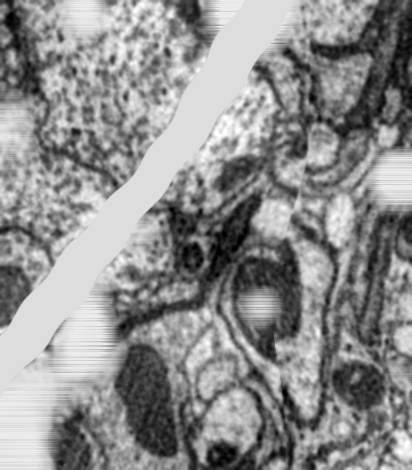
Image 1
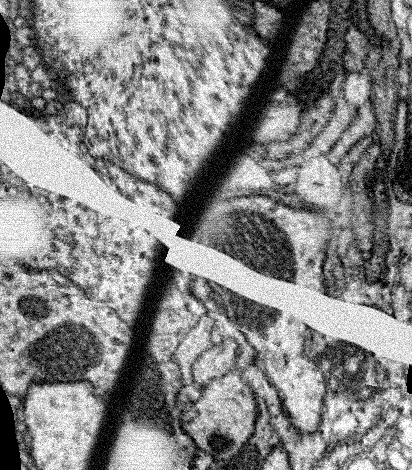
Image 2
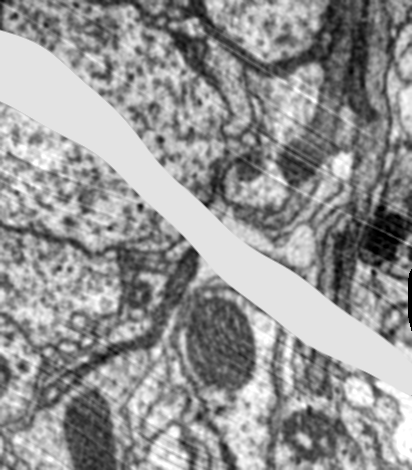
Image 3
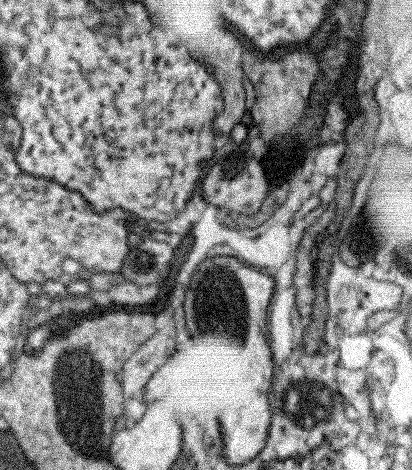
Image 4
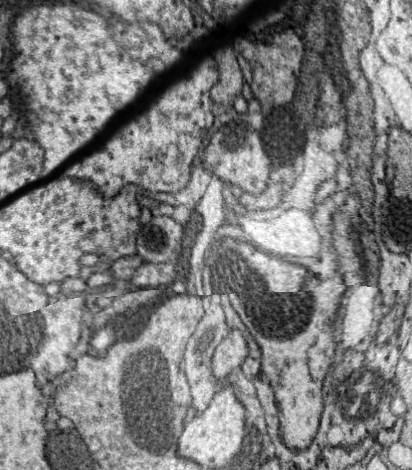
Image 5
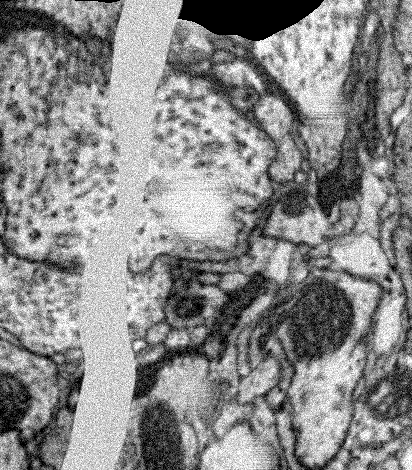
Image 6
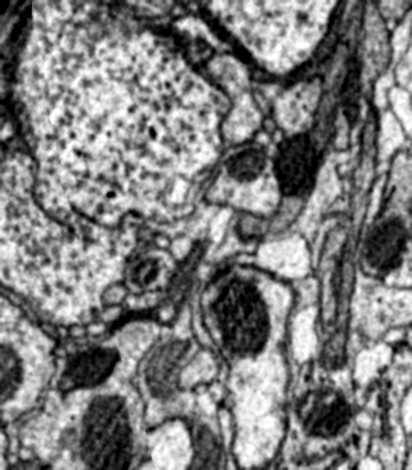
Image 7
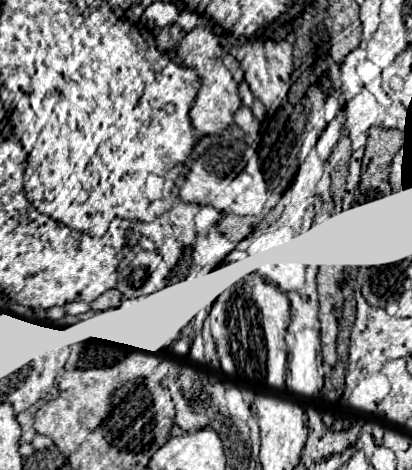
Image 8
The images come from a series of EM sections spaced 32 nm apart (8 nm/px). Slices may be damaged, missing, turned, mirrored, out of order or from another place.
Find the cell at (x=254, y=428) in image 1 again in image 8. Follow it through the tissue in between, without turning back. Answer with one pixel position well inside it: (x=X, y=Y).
(x=198, y=459)

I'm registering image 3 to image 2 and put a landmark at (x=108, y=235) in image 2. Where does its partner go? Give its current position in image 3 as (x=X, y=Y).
(x=36, y=276)

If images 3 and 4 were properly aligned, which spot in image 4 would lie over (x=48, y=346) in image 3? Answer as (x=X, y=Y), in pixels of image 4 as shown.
(x=33, y=284)

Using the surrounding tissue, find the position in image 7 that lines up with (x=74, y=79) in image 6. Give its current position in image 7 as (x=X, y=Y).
(x=93, y=38)

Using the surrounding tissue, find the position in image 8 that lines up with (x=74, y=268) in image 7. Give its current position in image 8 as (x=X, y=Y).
(x=58, y=254)

